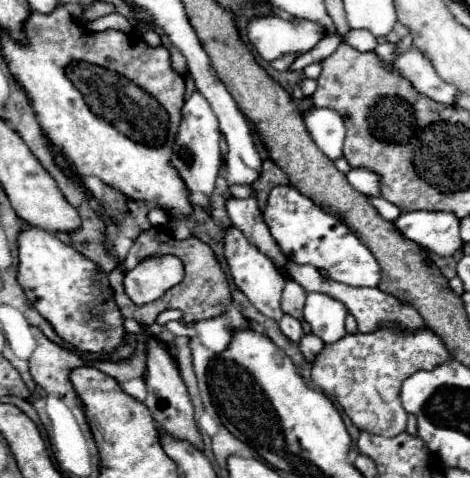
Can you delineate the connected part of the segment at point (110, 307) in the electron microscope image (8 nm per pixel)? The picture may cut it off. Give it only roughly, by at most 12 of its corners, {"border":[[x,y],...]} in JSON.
{"border":[[20,232],[18,284],[64,342],[126,338],[108,274],[54,234]]}

